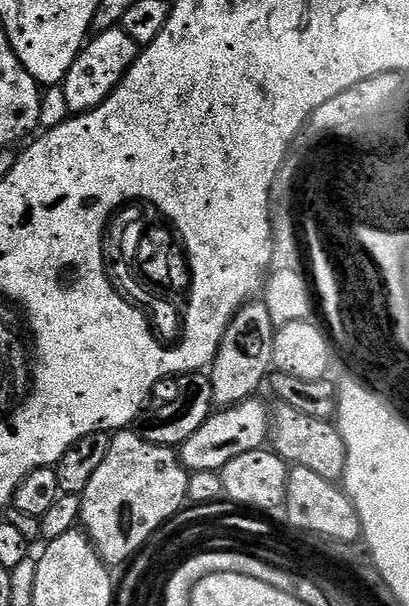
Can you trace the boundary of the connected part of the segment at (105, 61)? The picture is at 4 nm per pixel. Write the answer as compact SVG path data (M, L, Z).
M118 25L106 31L96 32L77 54L71 69L65 75L64 83L60 84L63 89L63 97L67 97L69 112L73 115L82 115L85 111L93 111L100 103L107 101L109 94L123 81L123 77L131 69L133 62L137 60L138 54L138 43L131 37L127 37L127 33L121 26Z

